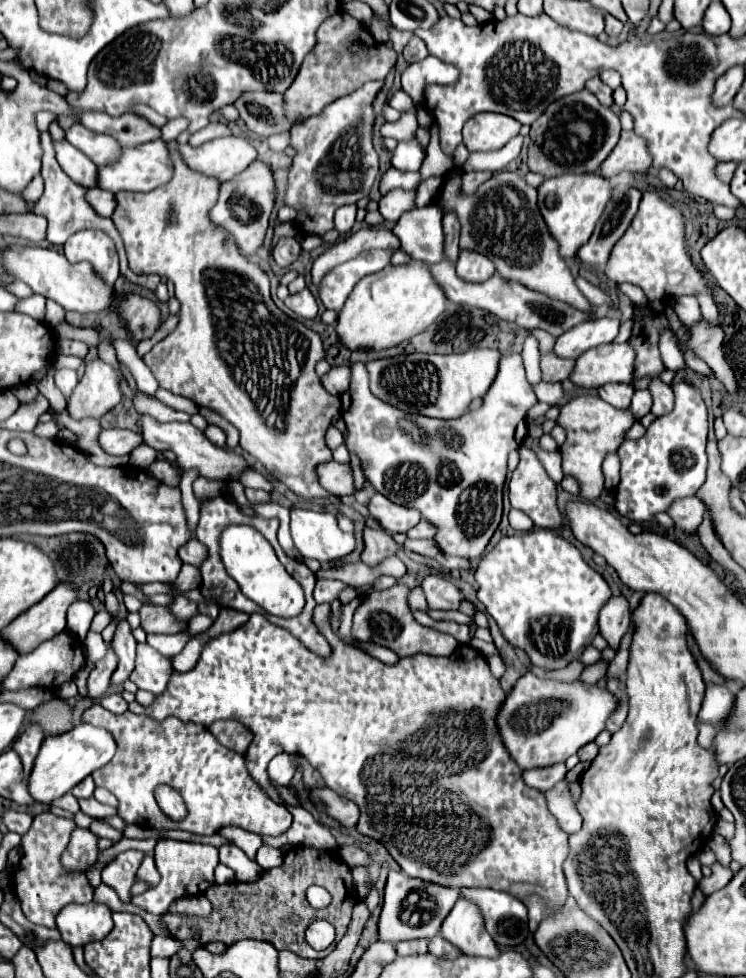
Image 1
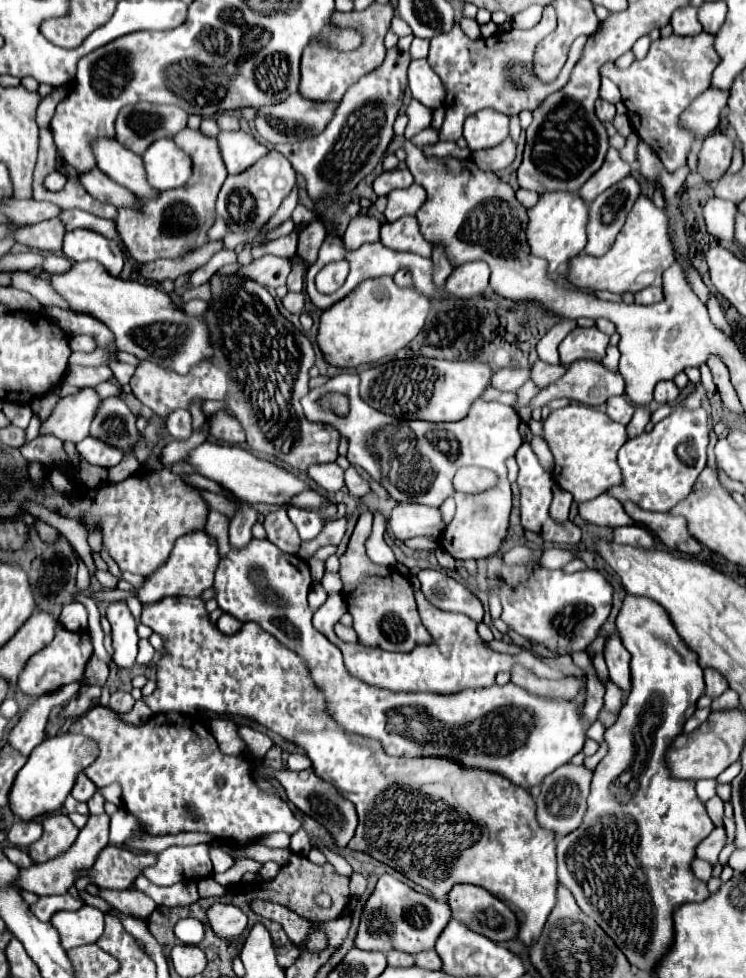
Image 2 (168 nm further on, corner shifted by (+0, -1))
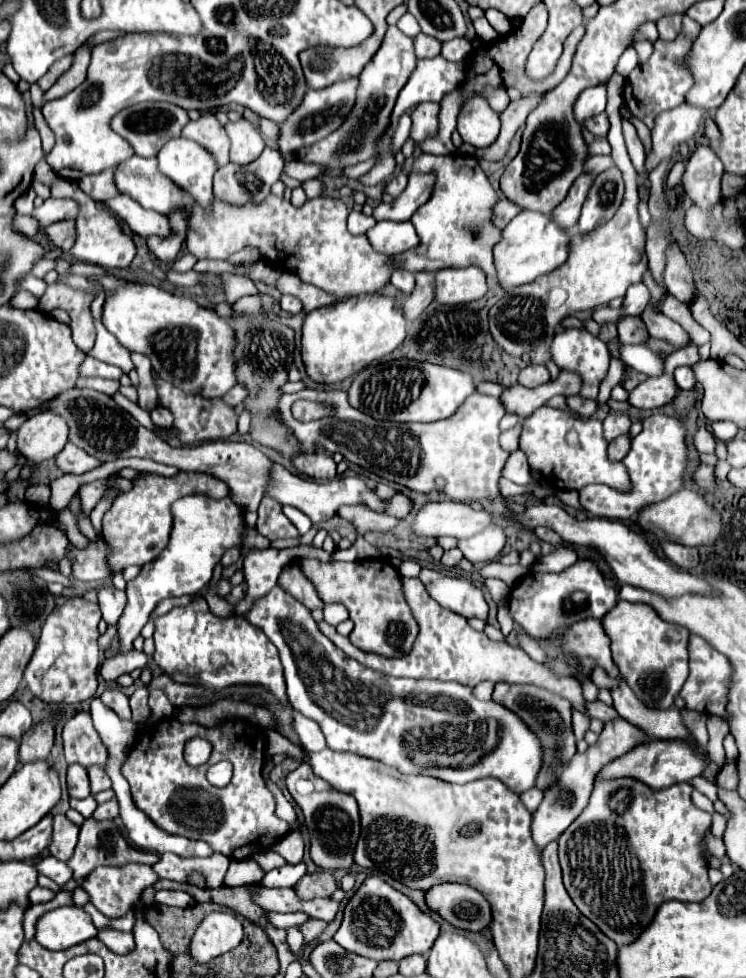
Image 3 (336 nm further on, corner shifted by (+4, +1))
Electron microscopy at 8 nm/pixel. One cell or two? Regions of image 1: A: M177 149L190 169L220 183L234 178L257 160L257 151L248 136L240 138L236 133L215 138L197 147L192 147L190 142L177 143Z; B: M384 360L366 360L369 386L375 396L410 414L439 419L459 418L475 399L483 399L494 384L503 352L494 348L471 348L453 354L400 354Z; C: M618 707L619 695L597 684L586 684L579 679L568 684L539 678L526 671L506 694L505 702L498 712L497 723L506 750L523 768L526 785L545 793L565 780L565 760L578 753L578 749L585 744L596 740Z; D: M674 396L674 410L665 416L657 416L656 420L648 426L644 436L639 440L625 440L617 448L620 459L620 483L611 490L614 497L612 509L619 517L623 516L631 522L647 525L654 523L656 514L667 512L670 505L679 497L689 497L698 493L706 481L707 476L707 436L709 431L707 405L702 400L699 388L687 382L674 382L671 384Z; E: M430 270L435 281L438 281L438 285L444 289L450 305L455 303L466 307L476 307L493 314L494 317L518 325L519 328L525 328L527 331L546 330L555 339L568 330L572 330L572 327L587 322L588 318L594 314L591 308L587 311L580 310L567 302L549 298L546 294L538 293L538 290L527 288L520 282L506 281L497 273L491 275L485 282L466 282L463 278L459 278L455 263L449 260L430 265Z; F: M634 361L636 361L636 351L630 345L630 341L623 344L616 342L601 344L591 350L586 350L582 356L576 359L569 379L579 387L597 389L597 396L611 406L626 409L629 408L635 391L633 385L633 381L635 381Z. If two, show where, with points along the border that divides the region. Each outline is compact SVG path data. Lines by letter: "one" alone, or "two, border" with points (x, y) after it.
A: one
B: one
C: two, border (564, 762), (558, 761), (549, 765), (529, 767), (523, 771)
D: one
E: one
F: two, border (632, 383), (621, 381), (606, 382), (597, 389)

